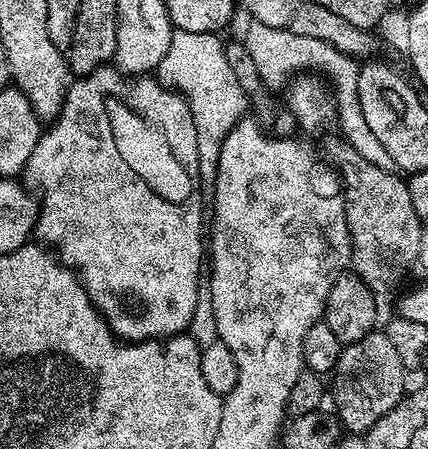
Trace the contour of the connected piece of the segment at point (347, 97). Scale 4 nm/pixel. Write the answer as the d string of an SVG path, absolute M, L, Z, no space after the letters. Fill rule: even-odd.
M252 20L250 24L247 34L242 34L241 40L247 46L249 55L253 58L253 67L257 67L259 77L268 90L276 91L275 89L279 88L282 90L292 78L304 71L314 71L316 74L324 73L324 75L319 75L326 78L329 85L329 80L331 80L333 113L337 121L339 117L339 129L343 132L340 133L342 140L351 145L353 151L357 151L357 155L369 159L369 163L373 163L375 167L381 167L384 173L394 174L396 168L393 159L389 151L381 147L377 135L373 135L373 131L369 128L369 123L365 123L365 114L361 112L361 99L357 99L357 75L360 62L342 53L328 41L277 30L276 27L267 27L257 20ZM311 69L316 69L316 71ZM333 88L335 88L335 93Z

